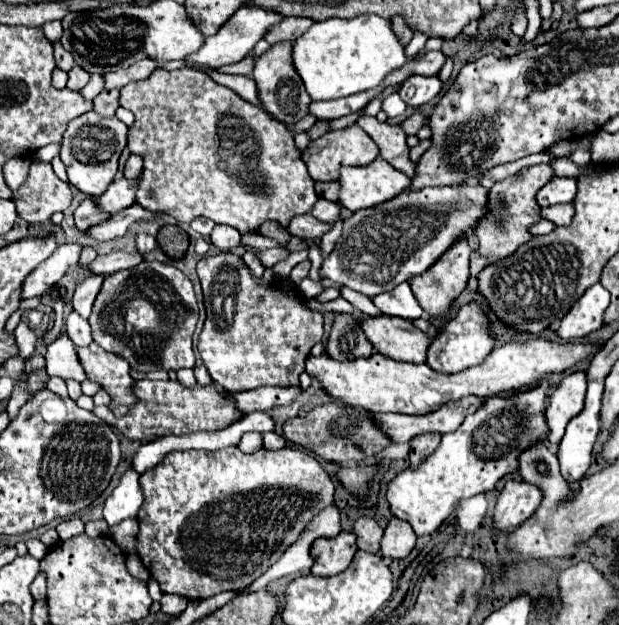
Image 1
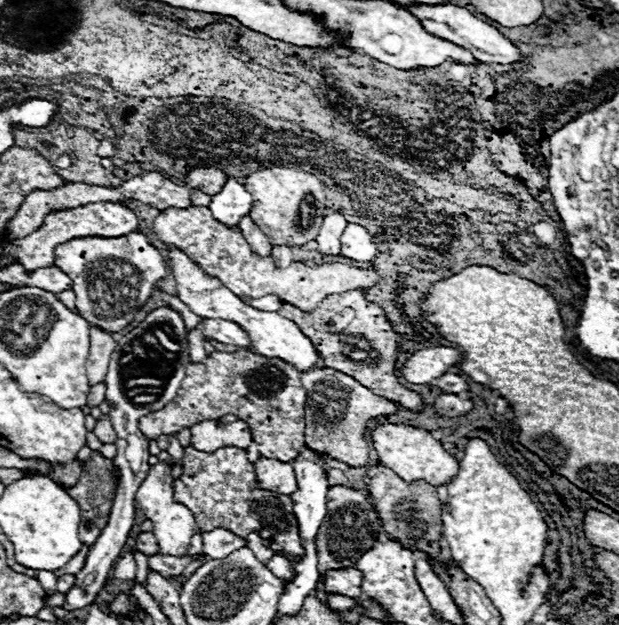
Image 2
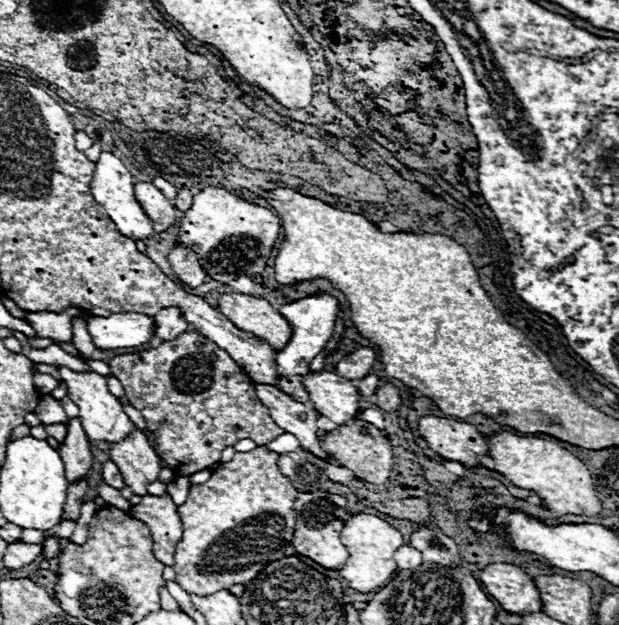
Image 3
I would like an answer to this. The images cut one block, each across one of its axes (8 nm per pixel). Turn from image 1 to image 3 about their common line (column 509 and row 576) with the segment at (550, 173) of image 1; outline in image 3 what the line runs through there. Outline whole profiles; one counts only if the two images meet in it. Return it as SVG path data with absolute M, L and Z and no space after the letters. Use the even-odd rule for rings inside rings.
M258 446L250 452L236 452L230 462L218 466L208 482L192 486L186 502L178 506L184 534L176 544L176 562L172 566L176 582L188 594L206 594L216 592L218 588L228 590L234 584L248 584L260 570L264 570L266 564L288 556L286 552L294 554L292 536L296 524L296 496L298 490L278 468L278 452L272 452L266 446Z

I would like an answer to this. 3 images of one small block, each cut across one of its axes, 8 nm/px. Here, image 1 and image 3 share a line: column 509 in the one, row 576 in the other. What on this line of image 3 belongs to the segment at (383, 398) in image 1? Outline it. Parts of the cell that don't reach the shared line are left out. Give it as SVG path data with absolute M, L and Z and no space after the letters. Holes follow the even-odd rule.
M354 514L344 524L342 542L346 544L350 552L350 560L346 562L346 568L340 568L340 574L350 588L362 594L368 594L368 592L376 592L384 588L386 584L390 584L396 572L394 552L404 544L402 534L396 528L392 528L384 520L370 516L370 514Z

